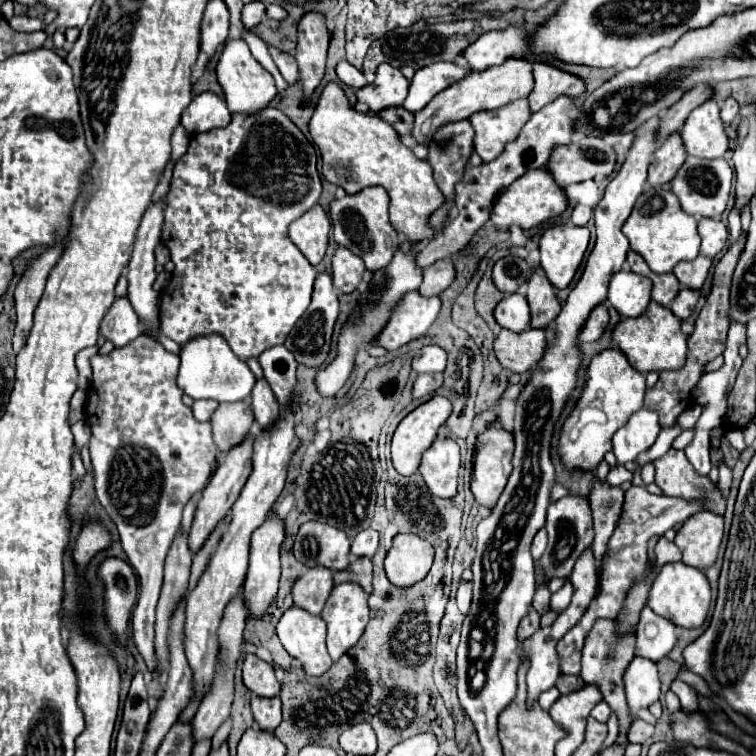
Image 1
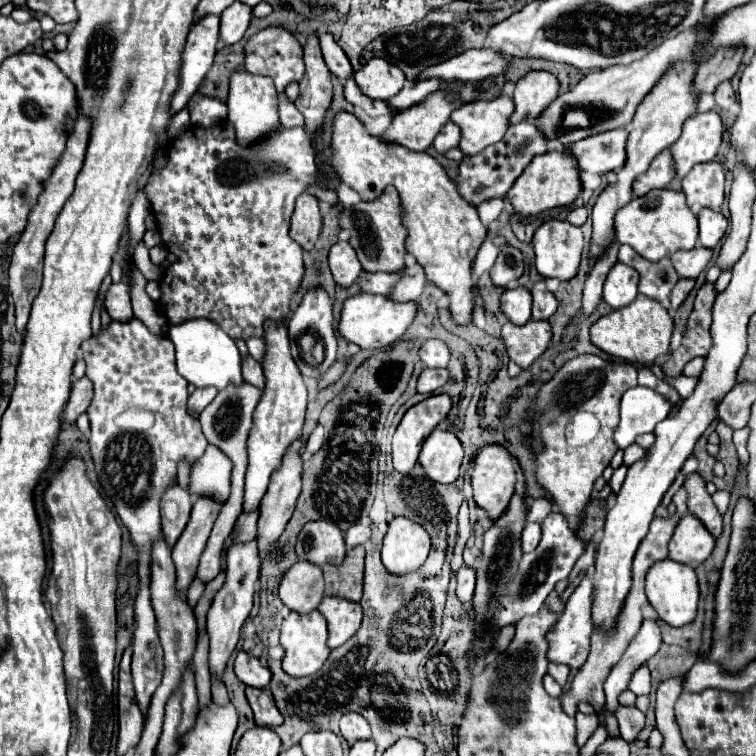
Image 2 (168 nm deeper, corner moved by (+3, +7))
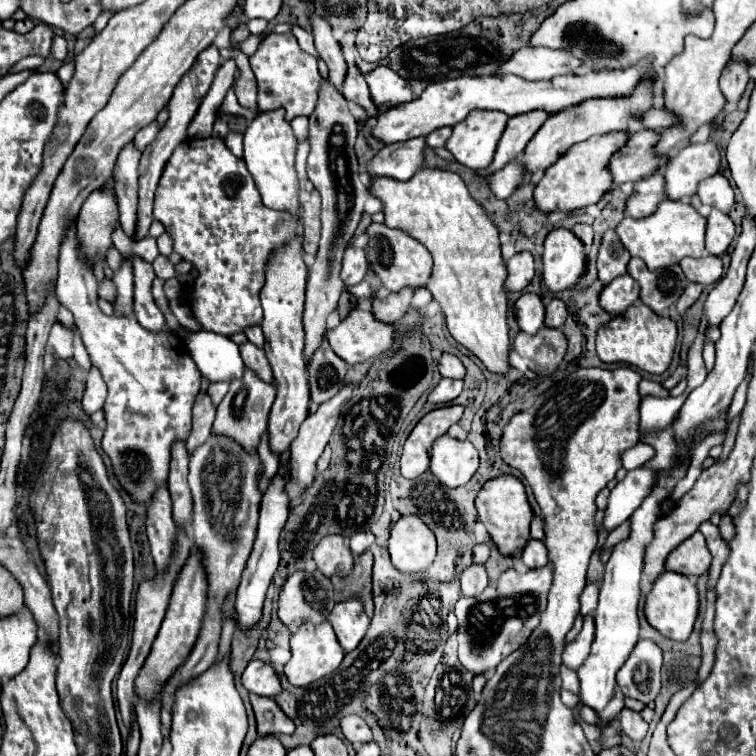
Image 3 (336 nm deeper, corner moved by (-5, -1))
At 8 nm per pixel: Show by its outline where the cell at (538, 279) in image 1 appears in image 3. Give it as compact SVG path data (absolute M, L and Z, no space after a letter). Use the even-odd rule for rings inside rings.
M553 298L551 304L547 306L547 314L545 314L545 326L549 328L559 328L565 324L567 318L567 306L563 300Z

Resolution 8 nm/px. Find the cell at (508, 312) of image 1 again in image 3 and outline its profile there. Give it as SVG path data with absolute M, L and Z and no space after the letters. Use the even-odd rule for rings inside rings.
M523 294L515 302L515 312L517 312L517 322L519 328L527 334L535 334L545 320L545 306L537 294Z

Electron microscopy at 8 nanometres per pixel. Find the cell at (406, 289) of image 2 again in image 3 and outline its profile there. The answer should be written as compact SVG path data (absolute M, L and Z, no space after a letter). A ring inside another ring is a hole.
M403 288L401 292L389 294L389 296L383 298L383 300L375 298L375 300L371 302L371 304L373 304L371 312L373 312L375 320L385 322L385 324L393 324L393 322L397 322L397 320L409 310L411 298L413 298L413 290L411 290L411 288Z

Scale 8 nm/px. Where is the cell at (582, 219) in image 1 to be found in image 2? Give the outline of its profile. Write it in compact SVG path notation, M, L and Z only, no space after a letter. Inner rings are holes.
M581 206L581 208L571 210L569 216L567 216L567 220L569 220L571 224L575 224L575 226L583 226L583 222L587 220L587 216L589 216L589 210L587 210L585 206Z

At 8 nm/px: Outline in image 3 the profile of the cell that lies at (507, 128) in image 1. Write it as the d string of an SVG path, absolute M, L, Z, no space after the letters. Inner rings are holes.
M493 110L469 112L463 122L453 126L453 134L445 148L459 164L471 170L487 168L493 160L507 118L507 114Z

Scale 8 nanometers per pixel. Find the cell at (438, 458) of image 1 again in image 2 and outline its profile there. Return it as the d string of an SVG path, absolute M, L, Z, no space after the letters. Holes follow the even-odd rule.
M439 428L429 434L419 454L419 464L427 476L439 484L451 484L457 480L461 460L463 448L457 436Z

